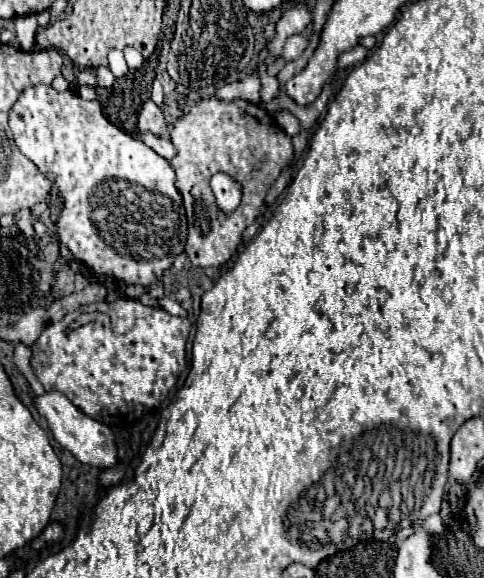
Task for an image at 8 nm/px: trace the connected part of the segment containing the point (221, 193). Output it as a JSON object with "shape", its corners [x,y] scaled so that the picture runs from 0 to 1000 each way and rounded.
{"shape":[[[444,299],[436,306],[436,330],[444,337],[444,348],[448,348],[448,358],[473,372],[481,369],[494,351],[498,351],[498,317],[486,313],[477,303],[469,299]]]}

